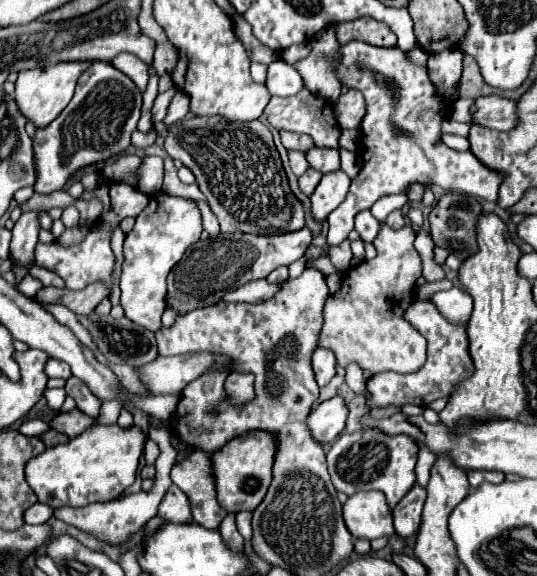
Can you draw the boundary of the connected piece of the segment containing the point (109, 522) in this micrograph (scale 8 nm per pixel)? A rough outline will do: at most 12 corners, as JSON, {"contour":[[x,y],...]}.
{"contour":[[166,425],[148,427],[158,443],[156,483],[82,509],[54,509],[54,517],[122,543],[144,523],[172,485],[176,449]]}

